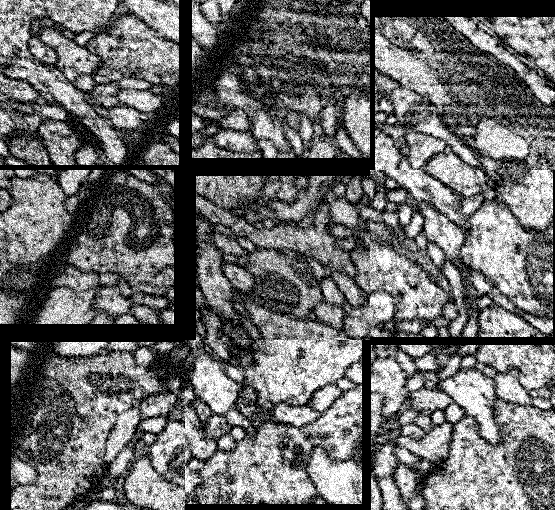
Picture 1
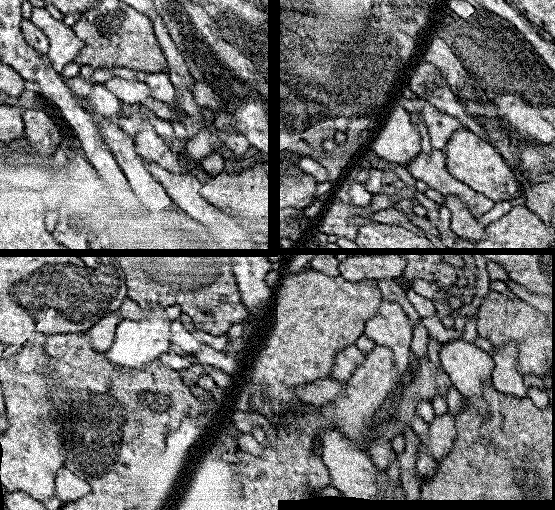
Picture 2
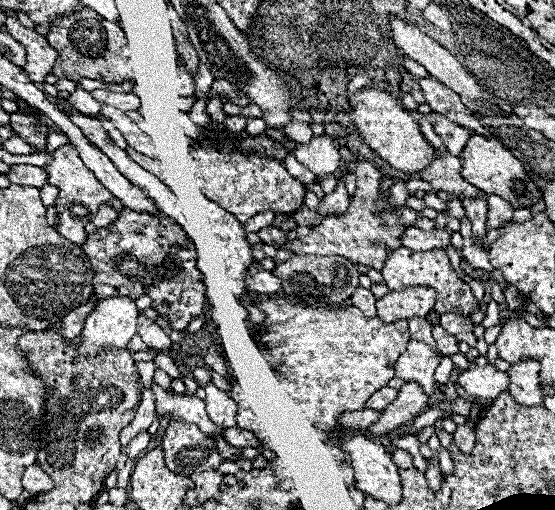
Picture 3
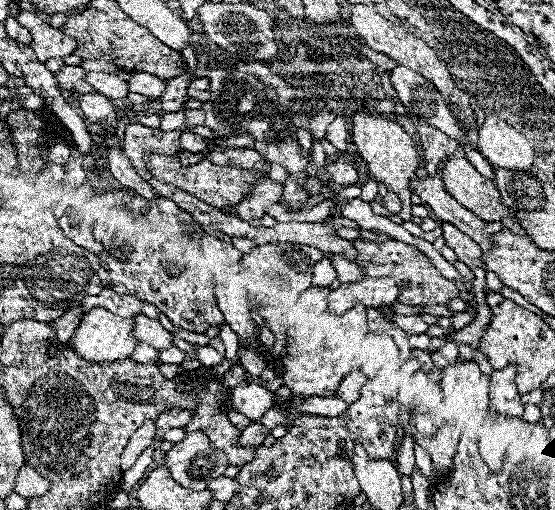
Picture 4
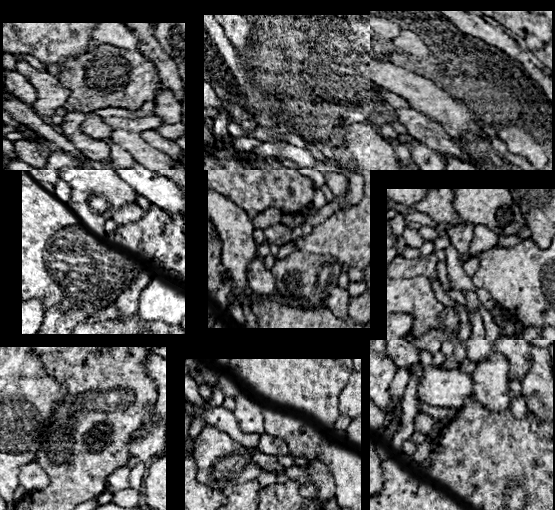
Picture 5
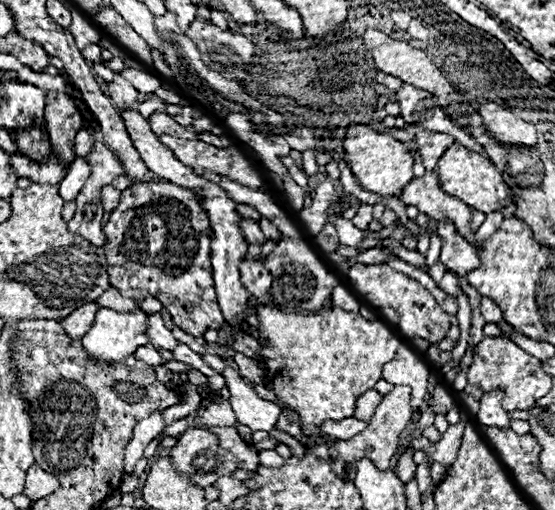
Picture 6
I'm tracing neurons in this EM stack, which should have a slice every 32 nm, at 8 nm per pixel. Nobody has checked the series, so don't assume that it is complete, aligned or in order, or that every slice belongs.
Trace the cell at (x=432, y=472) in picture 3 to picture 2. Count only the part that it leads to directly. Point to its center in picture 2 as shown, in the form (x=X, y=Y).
(x=411, y=486)

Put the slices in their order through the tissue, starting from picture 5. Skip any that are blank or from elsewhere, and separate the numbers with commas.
5, 3, 2, 6, 1, 4

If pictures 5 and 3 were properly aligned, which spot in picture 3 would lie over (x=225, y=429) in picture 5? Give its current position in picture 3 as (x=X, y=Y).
(x=195, y=419)

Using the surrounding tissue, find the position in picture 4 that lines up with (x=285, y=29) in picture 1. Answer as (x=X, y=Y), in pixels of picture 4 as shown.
(x=293, y=48)

